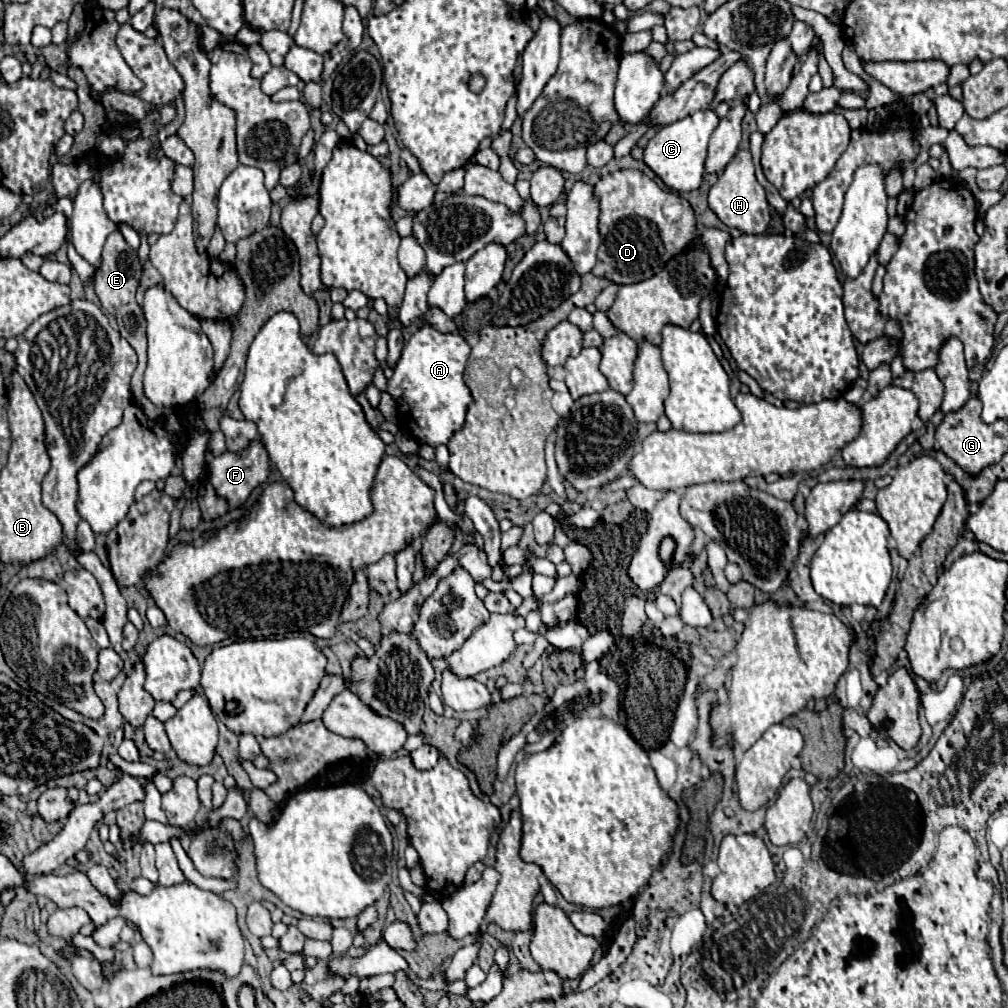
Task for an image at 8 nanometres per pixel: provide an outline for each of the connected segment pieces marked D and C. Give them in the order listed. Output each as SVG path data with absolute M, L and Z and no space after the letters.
M617 170L607 174L595 184L595 192L601 208L599 232L605 238L593 268L593 274L597 276L615 284L641 282L657 274L667 260L697 238L695 216L689 202L675 192L663 192L639 170Z
M697 110L689 116L685 116L683 120L677 120L669 126L663 126L649 140L649 144L645 148L643 162L671 190L687 192L687 190L699 188L703 182L703 174L705 174L703 164L705 164L705 156L707 156L707 142L709 142L709 136L713 134L713 130L717 128L717 124L719 124L719 118L715 116L713 110Z

